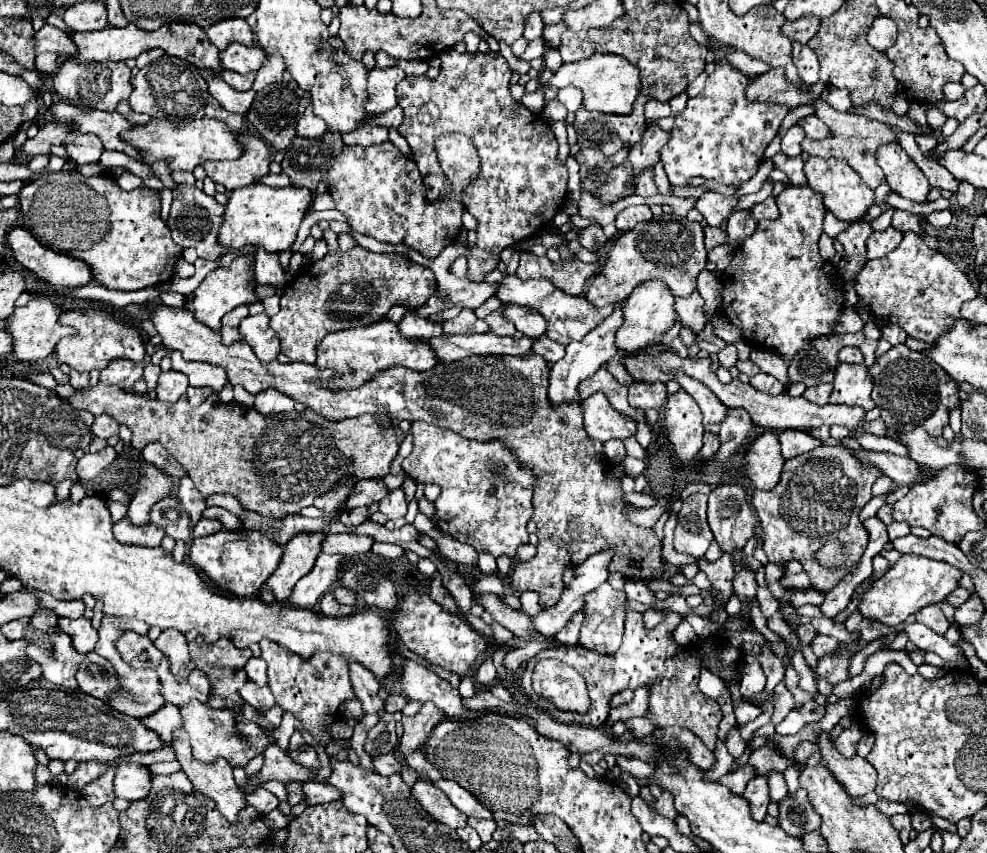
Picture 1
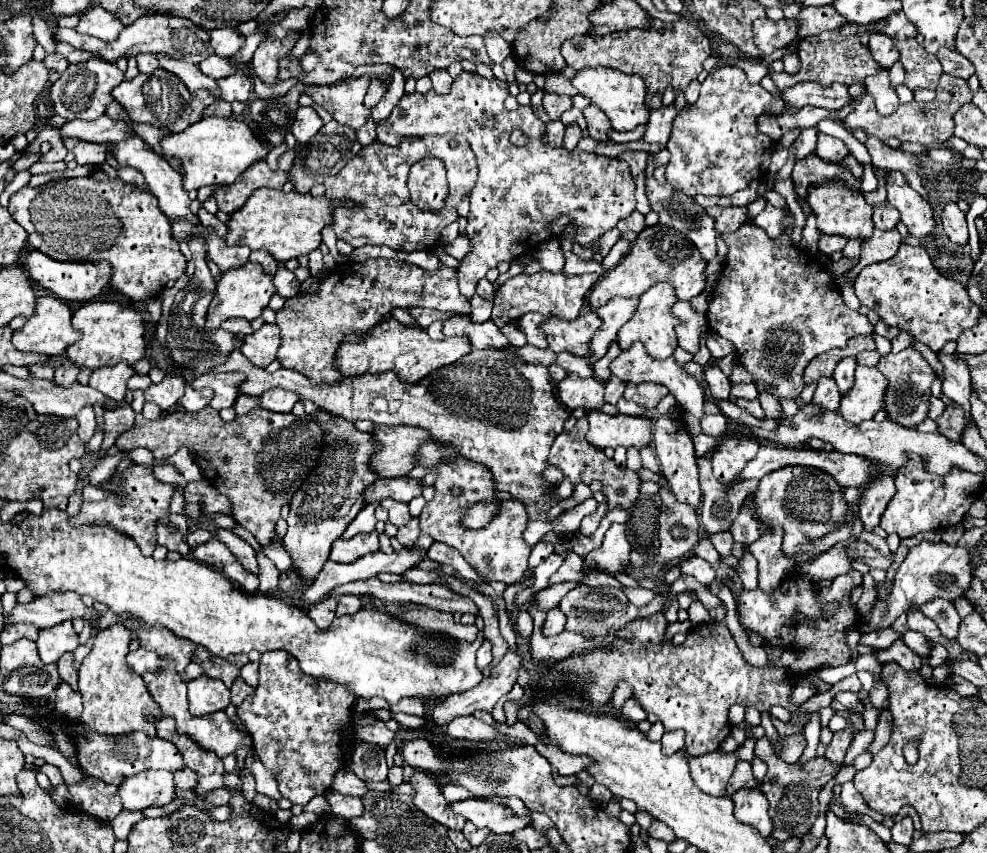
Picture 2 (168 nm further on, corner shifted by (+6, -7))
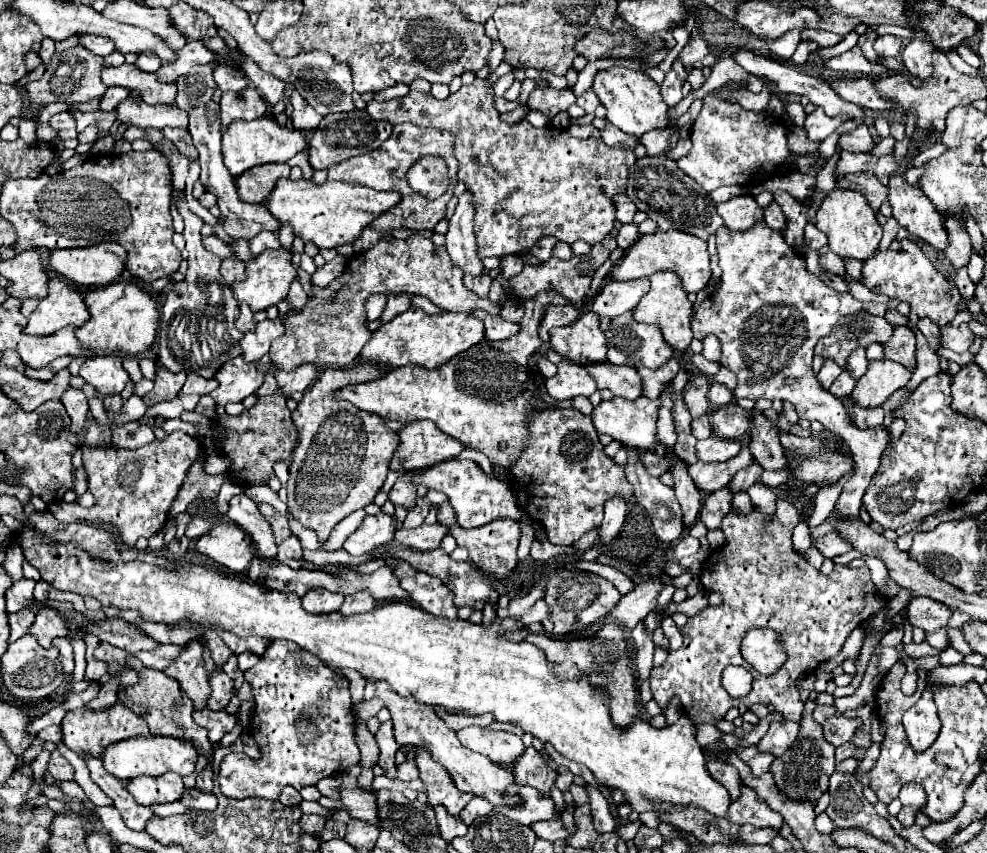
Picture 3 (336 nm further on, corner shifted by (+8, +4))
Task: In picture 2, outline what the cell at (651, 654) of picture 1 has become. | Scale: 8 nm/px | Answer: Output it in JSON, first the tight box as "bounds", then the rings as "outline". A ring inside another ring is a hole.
{"bounds":[543,571,863,757],"outline":[[[849,571],[843,573],[839,577],[835,577],[833,585],[825,591],[817,591],[817,587],[805,577],[805,575],[791,575],[787,577],[775,591],[765,593],[763,589],[753,589],[753,591],[741,591],[736,597],[736,608],[739,617],[739,623],[743,623],[745,629],[751,629],[755,633],[759,633],[763,637],[763,649],[769,655],[769,663],[771,667],[767,669],[759,669],[759,667],[751,667],[745,663],[741,651],[735,645],[733,635],[729,633],[725,623],[705,623],[701,627],[695,627],[693,631],[689,631],[687,641],[679,647],[671,645],[671,643],[661,643],[665,629],[667,629],[667,621],[663,617],[663,613],[657,613],[653,617],[649,617],[647,621],[631,621],[623,627],[623,633],[631,633],[633,641],[625,643],[623,639],[615,641],[615,649],[613,651],[589,651],[585,655],[573,655],[565,661],[559,661],[555,669],[551,669],[543,679],[543,687],[551,689],[555,685],[571,685],[573,689],[581,691],[589,703],[595,709],[604,707],[613,696],[615,685],[625,679],[633,685],[633,696],[639,699],[641,707],[649,713],[655,713],[659,717],[659,721],[665,725],[665,731],[675,731],[681,729],[687,735],[689,741],[689,755],[691,757],[701,757],[705,753],[717,751],[721,741],[729,735],[731,725],[729,725],[729,707],[735,703],[741,703],[743,706],[755,707],[759,713],[769,711],[773,705],[781,705],[785,707],[789,713],[797,711],[797,705],[791,703],[791,693],[793,693],[793,677],[799,677],[803,673],[809,671],[817,671],[821,667],[835,667],[835,665],[845,665],[851,657],[851,651],[845,643],[845,635],[847,629],[857,625],[859,615],[855,615],[855,605],[851,603],[851,591],[863,583],[863,575],[857,571]],[[829,603],[839,603],[839,611],[835,611],[833,615],[825,617],[823,615],[823,607]],[[797,615],[805,615],[805,619],[797,619]],[[813,623],[813,625],[811,625]],[[665,689],[675,689],[675,697],[671,697]]]}

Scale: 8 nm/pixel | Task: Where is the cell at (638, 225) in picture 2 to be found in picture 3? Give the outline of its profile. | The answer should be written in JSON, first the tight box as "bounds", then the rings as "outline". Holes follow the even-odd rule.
{"bounds":[615,194,637,224],"outline":[[[625,194],[617,196],[615,206],[617,206],[617,220],[623,222],[623,224],[631,224],[633,222],[633,216],[637,214],[637,206]]]}

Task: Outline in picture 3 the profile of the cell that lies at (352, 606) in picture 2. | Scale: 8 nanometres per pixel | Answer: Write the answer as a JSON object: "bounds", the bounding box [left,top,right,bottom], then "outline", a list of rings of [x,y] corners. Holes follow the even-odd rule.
{"bounds":[341,590,375,616],"outline":[[[359,590],[351,596],[345,596],[345,602],[341,606],[341,614],[351,616],[351,614],[359,614],[359,612],[369,612],[373,608],[375,608],[375,600],[369,594],[369,590]]]}

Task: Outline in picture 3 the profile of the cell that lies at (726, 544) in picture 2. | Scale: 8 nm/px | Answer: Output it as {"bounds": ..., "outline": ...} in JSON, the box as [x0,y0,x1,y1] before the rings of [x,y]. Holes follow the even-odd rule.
{"bounds":[699,488,733,530],"outline":[[[721,488],[719,492],[709,494],[701,506],[699,520],[709,530],[717,530],[723,522],[723,516],[729,514],[729,510],[731,510],[731,498],[733,498],[733,494],[729,494],[727,488]]]}

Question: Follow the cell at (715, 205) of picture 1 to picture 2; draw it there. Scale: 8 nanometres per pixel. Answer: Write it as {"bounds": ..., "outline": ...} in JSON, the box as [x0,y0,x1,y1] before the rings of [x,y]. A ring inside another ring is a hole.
{"bounds":[707,207,749,233],"outline":[[[709,207],[707,215],[715,219],[715,229],[719,233],[731,233],[743,223],[749,223],[747,207]]]}

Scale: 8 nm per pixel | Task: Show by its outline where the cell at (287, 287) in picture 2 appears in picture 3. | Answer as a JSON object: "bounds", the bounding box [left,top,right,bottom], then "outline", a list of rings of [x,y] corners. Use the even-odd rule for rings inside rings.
{"bounds":[278,224,295,250],"outline":[[[284,224],[281,229],[278,231],[278,238],[281,244],[281,247],[290,250],[295,235],[293,234],[293,229],[290,224]]]}

